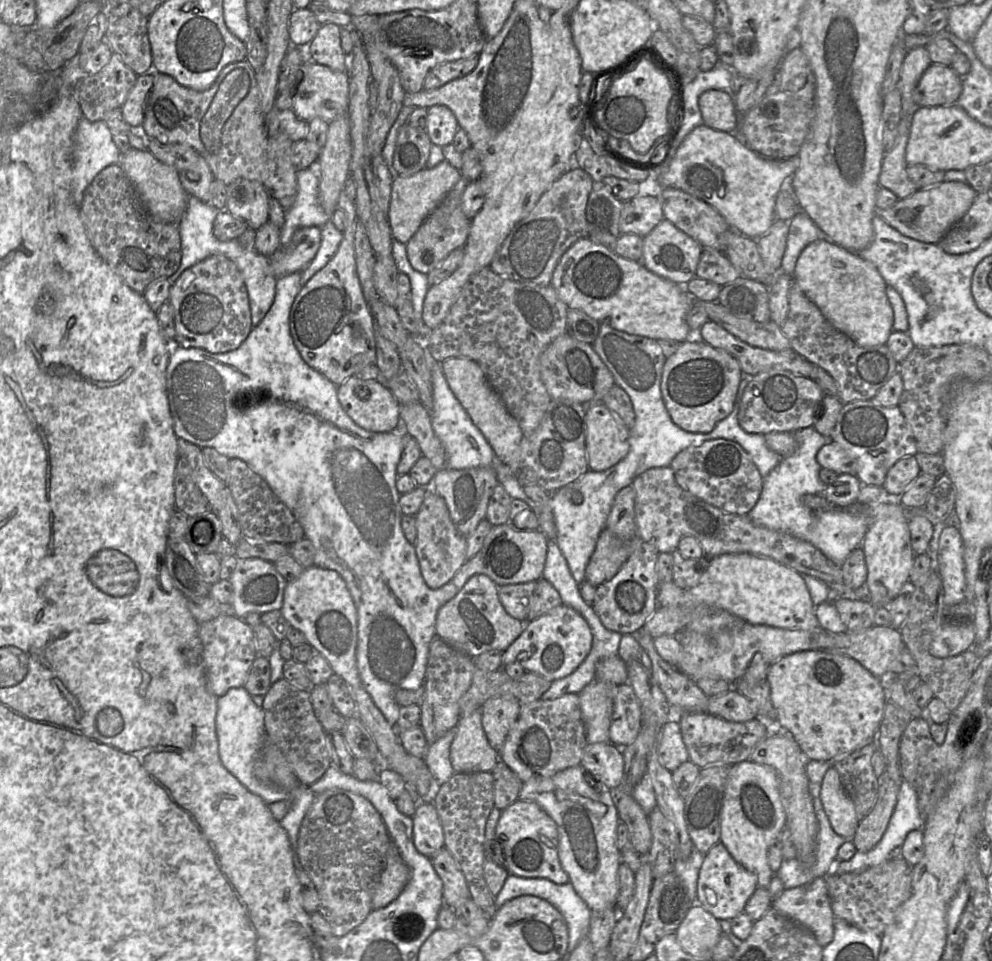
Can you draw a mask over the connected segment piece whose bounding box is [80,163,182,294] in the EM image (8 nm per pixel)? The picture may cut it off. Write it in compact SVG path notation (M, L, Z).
M120 163L95 176L84 191L80 215L95 251L135 292L143 294L152 282L168 279L178 270L182 258L179 224L159 221L147 212Z

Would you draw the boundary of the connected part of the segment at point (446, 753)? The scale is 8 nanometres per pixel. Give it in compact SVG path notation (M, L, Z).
M456 727L448 730L436 742L429 745L424 755L425 763L438 785L443 784L455 773L450 762L450 747L456 734Z

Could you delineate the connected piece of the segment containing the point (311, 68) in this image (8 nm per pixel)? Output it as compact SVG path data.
M309 60L303 63L302 72L304 77L297 86L292 105L292 110L298 118L307 123L314 118L321 118L330 123L339 115L347 113L349 98L349 74L347 71L334 71L326 65Z

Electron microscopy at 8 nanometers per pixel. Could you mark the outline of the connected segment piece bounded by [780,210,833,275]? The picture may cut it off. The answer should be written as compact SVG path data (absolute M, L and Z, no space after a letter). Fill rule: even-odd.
M799 210L789 221L789 233L780 270L785 274L793 275L799 255L807 245L816 240L833 243L805 211Z

